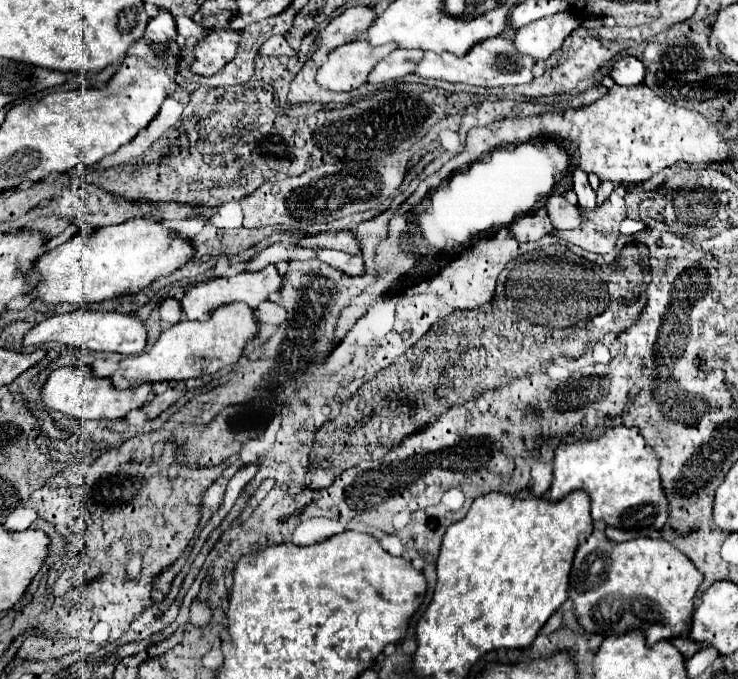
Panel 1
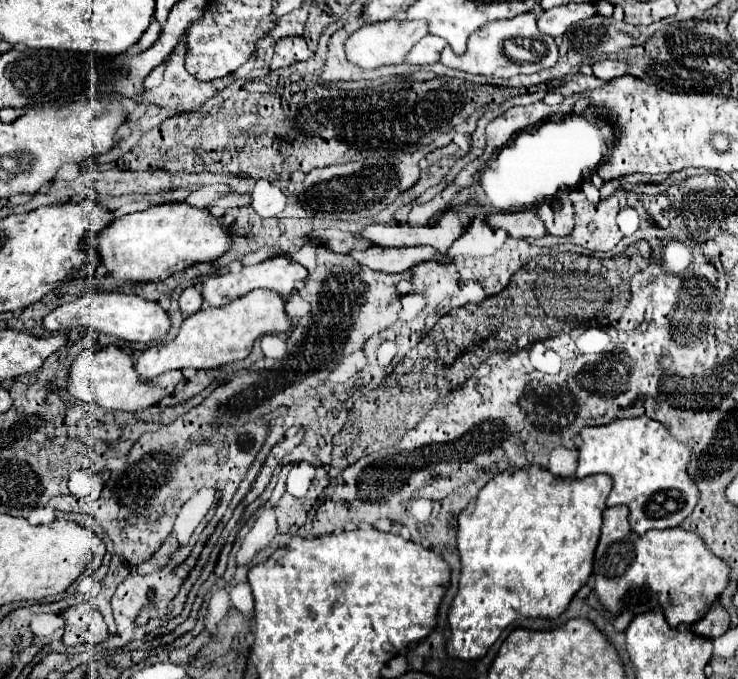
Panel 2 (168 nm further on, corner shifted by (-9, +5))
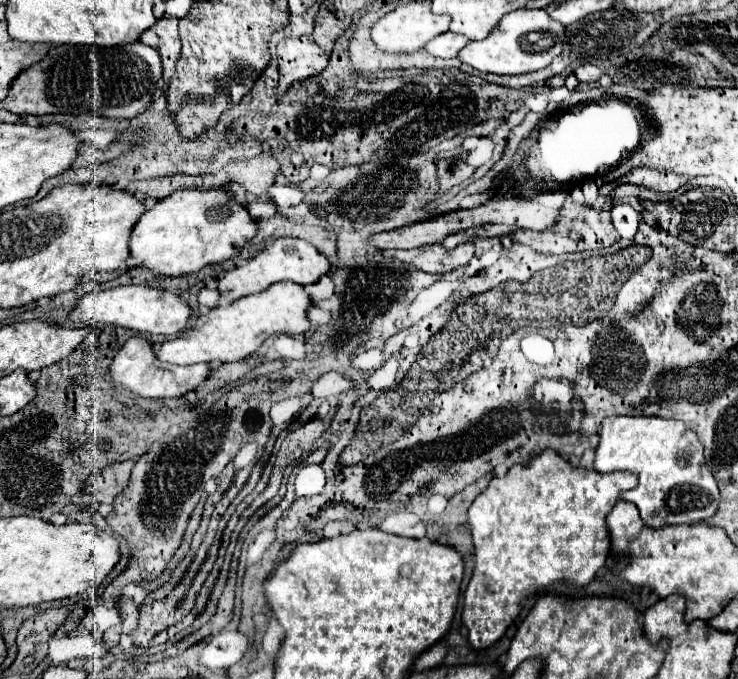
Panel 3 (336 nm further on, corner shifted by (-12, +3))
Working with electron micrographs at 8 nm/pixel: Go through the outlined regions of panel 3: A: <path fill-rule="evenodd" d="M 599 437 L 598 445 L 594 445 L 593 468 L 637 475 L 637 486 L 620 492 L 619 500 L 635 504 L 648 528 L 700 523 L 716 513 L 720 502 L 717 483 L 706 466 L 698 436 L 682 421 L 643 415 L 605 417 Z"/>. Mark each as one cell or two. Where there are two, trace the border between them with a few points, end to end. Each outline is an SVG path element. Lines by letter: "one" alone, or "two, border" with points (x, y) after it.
A: one

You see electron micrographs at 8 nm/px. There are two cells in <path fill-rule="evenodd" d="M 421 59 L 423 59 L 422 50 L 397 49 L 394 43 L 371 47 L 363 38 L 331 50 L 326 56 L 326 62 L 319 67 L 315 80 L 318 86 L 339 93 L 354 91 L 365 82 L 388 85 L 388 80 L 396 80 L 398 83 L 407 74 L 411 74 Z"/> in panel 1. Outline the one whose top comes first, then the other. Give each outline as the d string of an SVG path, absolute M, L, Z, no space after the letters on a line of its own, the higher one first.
M366 39L355 40L331 50L319 67L316 84L332 92L351 92L362 86L372 68L397 49L394 43L371 47Z
M395 49L372 68L366 83L388 85L388 80L396 80L398 83L403 77L415 70L416 64L421 59L423 59L422 50Z

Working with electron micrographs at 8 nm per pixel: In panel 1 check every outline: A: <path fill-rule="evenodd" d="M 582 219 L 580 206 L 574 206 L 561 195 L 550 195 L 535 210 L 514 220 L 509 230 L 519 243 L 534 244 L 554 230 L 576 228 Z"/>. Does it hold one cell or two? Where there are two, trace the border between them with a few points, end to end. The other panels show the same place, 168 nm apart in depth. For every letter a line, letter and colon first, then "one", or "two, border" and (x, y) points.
A: two, border (543, 203), (548, 218), (555, 229)

